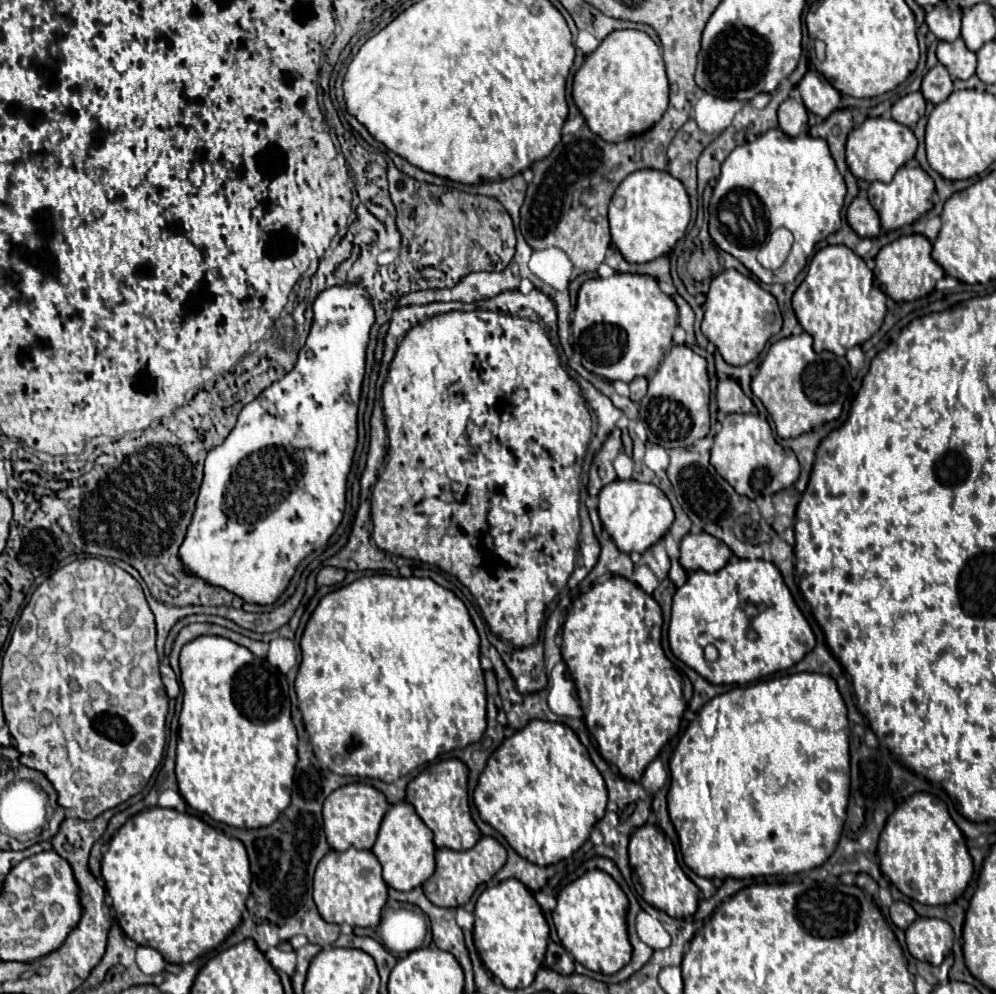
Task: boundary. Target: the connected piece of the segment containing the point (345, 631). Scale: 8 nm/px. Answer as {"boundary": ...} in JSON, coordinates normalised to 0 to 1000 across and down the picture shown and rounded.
{"boundary":[[[389,577],[362,579],[356,586],[330,596],[322,602],[316,616],[308,624],[302,640],[302,670],[296,684],[296,696],[300,704],[300,714],[304,718],[304,728],[310,738],[314,757],[332,777],[342,781],[360,783],[381,783],[385,787],[397,787],[413,775],[437,765],[439,761],[453,757],[457,753],[467,753],[479,746],[487,736],[487,684],[482,669],[482,642],[467,608],[445,590],[437,588],[433,581],[403,581]]]}

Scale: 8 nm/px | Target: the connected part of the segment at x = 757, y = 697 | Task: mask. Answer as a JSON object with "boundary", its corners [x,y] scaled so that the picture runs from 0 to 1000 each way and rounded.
{"boundary":[[[804,676],[786,682],[774,682],[752,690],[740,690],[728,698],[718,700],[710,706],[700,722],[692,728],[684,740],[678,759],[674,763],[674,791],[670,799],[672,821],[682,841],[682,853],[686,867],[706,883],[756,883],[772,879],[798,879],[824,871],[838,855],[850,819],[852,807],[852,740],[850,740],[850,712],[834,680]]]}

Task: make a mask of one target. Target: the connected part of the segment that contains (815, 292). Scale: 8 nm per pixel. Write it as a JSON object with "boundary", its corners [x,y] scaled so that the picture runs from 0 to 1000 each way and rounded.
{"boundary":[[[828,247],[814,260],[810,278],[808,278],[806,286],[800,290],[800,294],[796,296],[796,312],[798,312],[798,318],[804,326],[804,330],[816,338],[818,354],[832,352],[840,358],[846,358],[852,350],[866,346],[885,330],[887,318],[891,312],[889,302],[891,302],[891,298],[877,286],[877,274],[868,268],[866,260],[862,260],[850,247]]]}

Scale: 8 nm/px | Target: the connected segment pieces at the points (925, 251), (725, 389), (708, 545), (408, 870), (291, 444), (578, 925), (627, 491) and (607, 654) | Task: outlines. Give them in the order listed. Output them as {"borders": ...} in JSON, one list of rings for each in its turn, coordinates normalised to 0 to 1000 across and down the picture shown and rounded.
{"borders":[[[[905,237],[899,243],[885,249],[879,260],[879,282],[883,290],[897,300],[899,304],[917,304],[929,296],[933,296],[941,282],[949,278],[947,270],[935,260],[935,243],[929,237]]],[[[732,380],[732,382],[724,382],[720,388],[720,406],[722,412],[736,416],[736,414],[754,414],[756,412],[756,404],[746,396],[744,388]]],[[[710,535],[690,537],[684,543],[684,569],[688,573],[720,575],[732,565],[732,561],[732,549]]],[[[401,807],[391,813],[383,827],[381,841],[372,853],[372,857],[383,867],[383,881],[391,893],[411,897],[423,891],[437,877],[437,849],[435,839],[425,829],[425,825],[415,817],[411,807]]],[[[342,286],[342,288],[334,288],[334,290],[328,290],[318,296],[318,300],[314,304],[314,326],[312,326],[308,344],[300,354],[300,362],[298,362],[296,370],[290,376],[286,376],[282,382],[278,382],[270,390],[266,390],[252,406],[248,406],[242,412],[238,427],[230,435],[226,445],[208,457],[206,481],[204,481],[204,487],[200,493],[198,511],[194,517],[194,525],[188,531],[188,539],[182,549],[182,555],[180,555],[184,567],[190,571],[190,575],[194,575],[196,579],[202,579],[206,586],[210,586],[214,590],[222,590],[222,592],[242,600],[246,606],[274,608],[288,592],[300,565],[308,557],[312,557],[316,551],[324,549],[330,543],[330,539],[338,533],[338,529],[344,521],[344,515],[346,515],[348,477],[352,473],[352,465],[354,465],[354,457],[356,457],[356,449],[358,449],[358,406],[360,406],[362,384],[364,384],[364,376],[366,376],[366,352],[370,346],[370,334],[372,334],[374,326],[377,326],[377,312],[362,286]]],[[[591,875],[583,883],[567,891],[559,903],[559,913],[555,915],[559,942],[569,958],[587,974],[605,980],[617,980],[628,970],[632,970],[636,956],[628,928],[630,911],[630,901],[611,879],[603,875]]],[[[617,483],[601,495],[601,521],[621,555],[646,557],[652,549],[668,539],[678,523],[678,517],[674,505],[658,487],[644,487],[640,483]]],[[[613,579],[579,602],[565,628],[563,656],[575,680],[587,728],[599,742],[601,759],[609,767],[617,769],[623,781],[636,787],[644,785],[650,769],[656,767],[668,746],[682,736],[686,716],[696,700],[696,690],[691,681],[677,672],[666,658],[664,630],[666,618],[656,600],[623,579]]]]}

